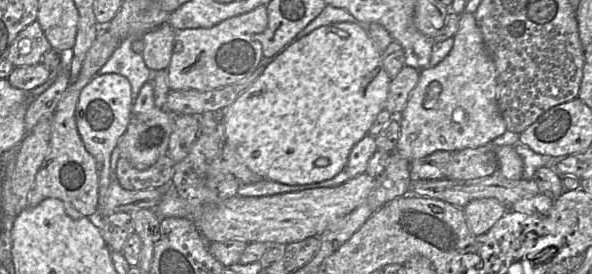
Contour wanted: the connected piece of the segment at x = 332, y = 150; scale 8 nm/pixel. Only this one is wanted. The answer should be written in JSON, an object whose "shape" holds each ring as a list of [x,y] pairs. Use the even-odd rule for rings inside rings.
{"shape":[[[340,22],[321,26],[285,47],[273,58],[251,86],[225,109],[222,122],[224,139],[233,147],[241,161],[263,180],[276,181],[286,185],[303,185],[331,179],[344,169],[351,149],[368,134],[375,118],[384,109],[390,81],[391,78],[382,66],[381,52],[375,47],[365,26],[358,22]]]}

